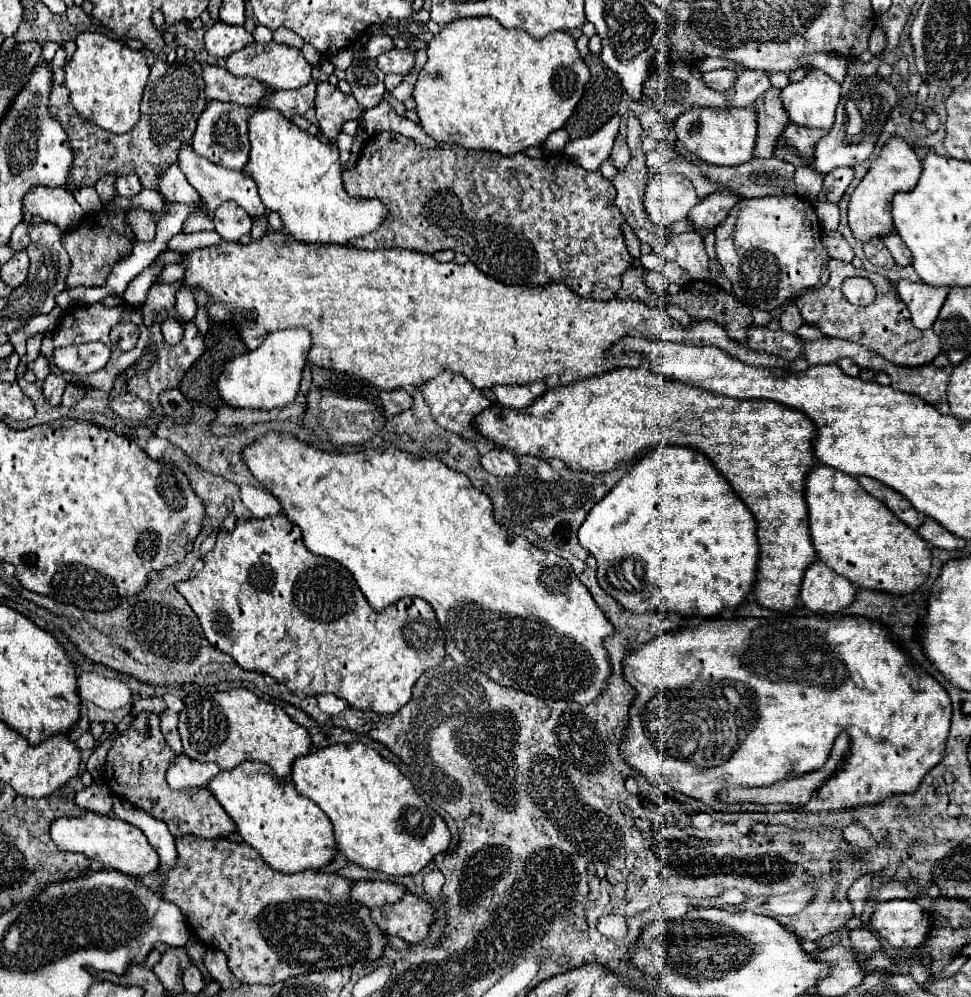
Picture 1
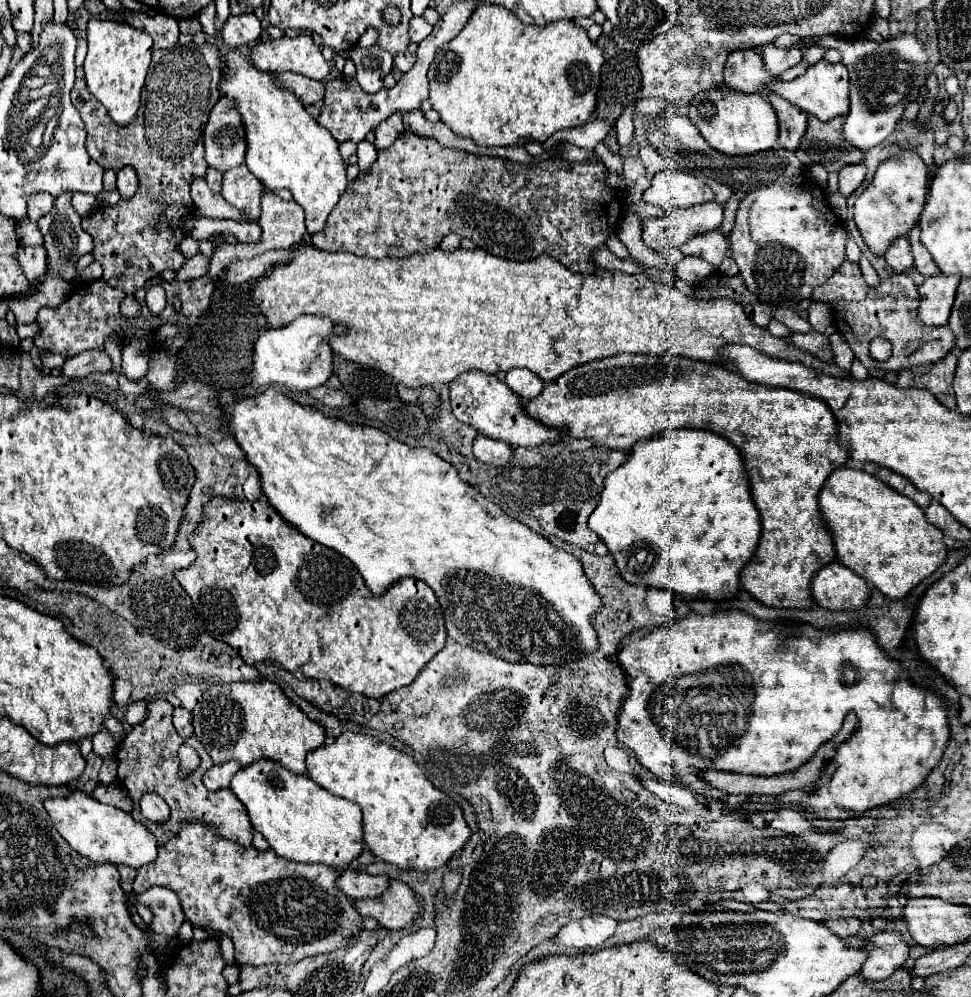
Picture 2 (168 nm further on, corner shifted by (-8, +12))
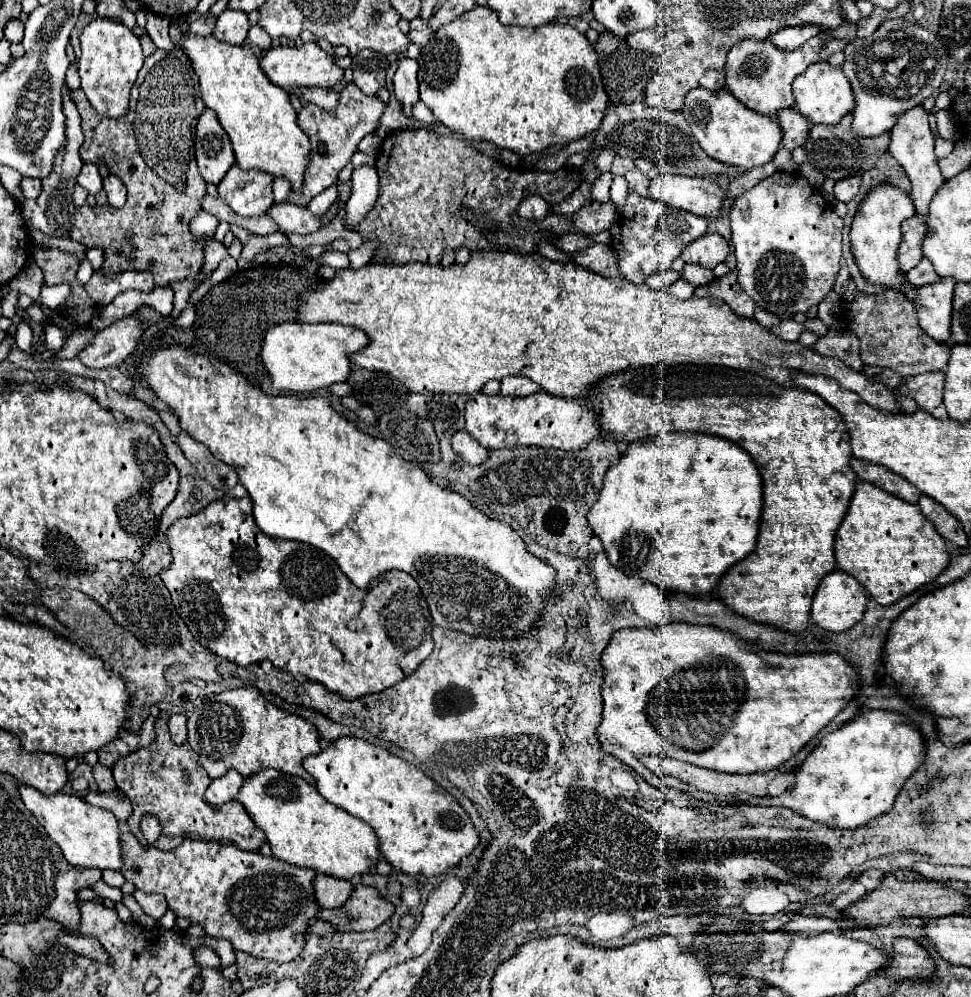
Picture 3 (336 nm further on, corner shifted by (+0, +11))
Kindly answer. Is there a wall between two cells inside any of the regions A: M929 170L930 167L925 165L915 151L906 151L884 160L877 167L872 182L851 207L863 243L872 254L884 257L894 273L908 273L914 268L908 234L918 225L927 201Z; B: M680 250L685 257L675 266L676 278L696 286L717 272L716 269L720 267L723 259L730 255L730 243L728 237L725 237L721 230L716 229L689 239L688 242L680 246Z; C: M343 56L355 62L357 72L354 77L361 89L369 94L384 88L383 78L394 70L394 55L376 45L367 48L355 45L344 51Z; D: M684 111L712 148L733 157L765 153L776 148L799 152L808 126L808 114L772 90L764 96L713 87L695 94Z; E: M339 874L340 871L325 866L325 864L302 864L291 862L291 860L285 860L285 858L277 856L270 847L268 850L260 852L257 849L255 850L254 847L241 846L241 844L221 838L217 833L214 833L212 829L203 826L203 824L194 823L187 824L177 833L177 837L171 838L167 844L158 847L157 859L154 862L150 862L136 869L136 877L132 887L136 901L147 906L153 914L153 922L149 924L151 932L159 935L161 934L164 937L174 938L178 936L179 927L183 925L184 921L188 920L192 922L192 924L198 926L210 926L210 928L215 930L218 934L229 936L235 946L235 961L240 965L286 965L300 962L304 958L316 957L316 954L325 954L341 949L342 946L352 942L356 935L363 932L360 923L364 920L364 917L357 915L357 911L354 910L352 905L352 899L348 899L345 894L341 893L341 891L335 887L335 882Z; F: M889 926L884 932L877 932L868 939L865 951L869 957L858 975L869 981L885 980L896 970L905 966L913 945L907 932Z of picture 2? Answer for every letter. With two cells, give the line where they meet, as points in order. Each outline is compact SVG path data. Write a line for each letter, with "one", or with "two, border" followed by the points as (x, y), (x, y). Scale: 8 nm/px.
A: two, border (907, 236), (901, 235), (897, 238), (883, 254), (884, 256)
B: two, border (685, 256), (702, 257), (716, 268)
C: one
D: two, border (767, 96), (768, 102), (774, 110), (778, 121), (777, 144), (779, 147)
E: two, border (135, 896), (152, 885), (167, 887), (178, 897), (180, 907), (187, 919)
F: one

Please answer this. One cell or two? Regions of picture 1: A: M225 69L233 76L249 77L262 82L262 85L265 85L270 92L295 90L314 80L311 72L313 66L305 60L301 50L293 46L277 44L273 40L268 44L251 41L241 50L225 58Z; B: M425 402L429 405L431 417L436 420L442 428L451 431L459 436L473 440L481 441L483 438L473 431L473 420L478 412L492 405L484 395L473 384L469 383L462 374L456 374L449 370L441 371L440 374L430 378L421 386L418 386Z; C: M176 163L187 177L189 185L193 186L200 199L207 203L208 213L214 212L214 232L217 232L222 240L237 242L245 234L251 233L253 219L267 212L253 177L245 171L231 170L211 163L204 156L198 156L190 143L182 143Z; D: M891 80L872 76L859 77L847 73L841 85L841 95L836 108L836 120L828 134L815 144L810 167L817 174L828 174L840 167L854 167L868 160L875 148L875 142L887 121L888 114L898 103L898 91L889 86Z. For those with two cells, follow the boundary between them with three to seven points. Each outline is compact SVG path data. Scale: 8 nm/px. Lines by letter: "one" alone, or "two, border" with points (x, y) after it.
A: one
B: one
C: two, border (214, 211), (226, 199), (233, 199), (252, 219)
D: one

